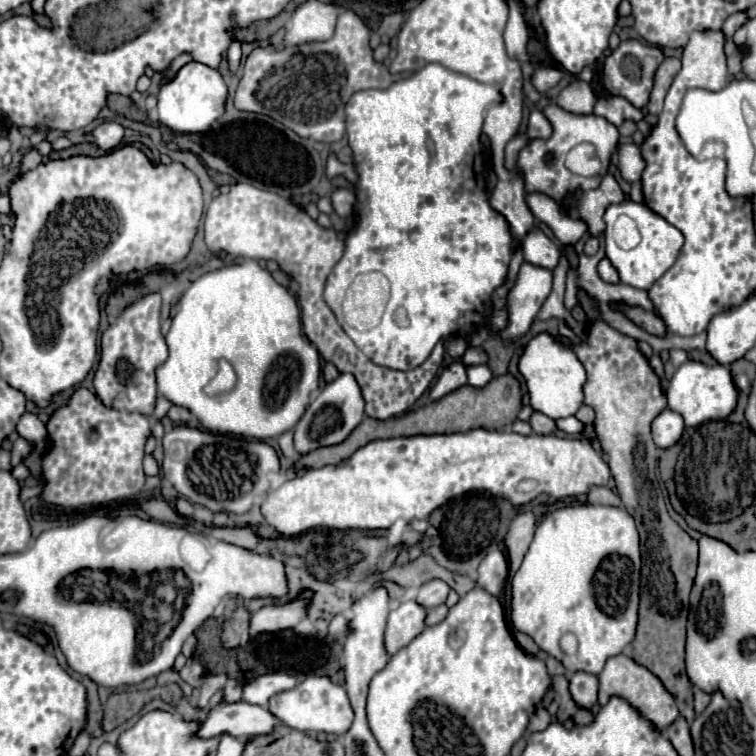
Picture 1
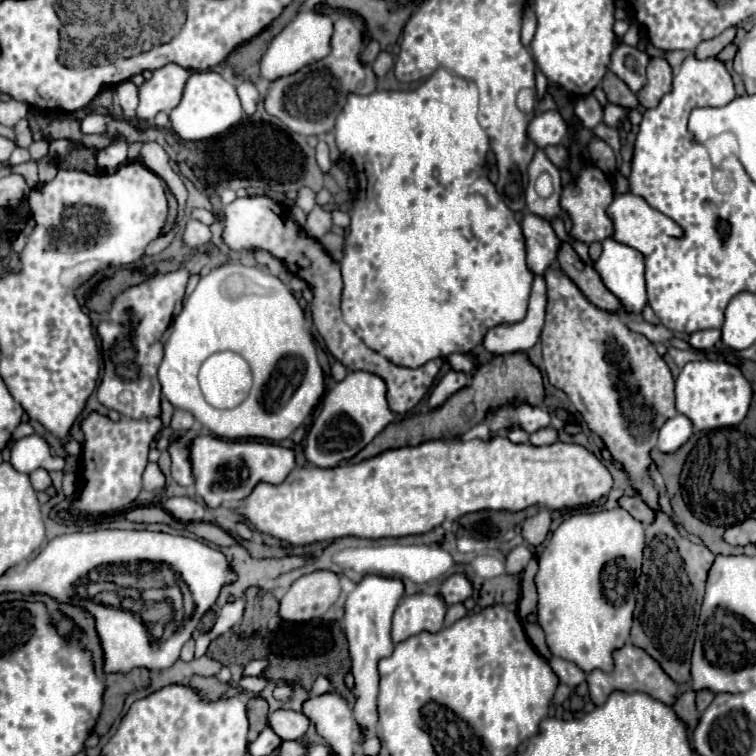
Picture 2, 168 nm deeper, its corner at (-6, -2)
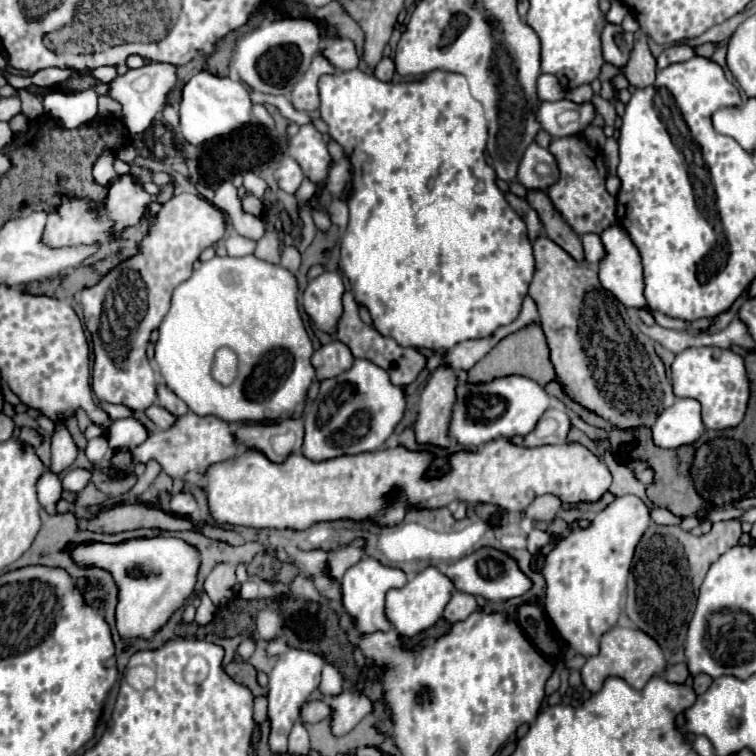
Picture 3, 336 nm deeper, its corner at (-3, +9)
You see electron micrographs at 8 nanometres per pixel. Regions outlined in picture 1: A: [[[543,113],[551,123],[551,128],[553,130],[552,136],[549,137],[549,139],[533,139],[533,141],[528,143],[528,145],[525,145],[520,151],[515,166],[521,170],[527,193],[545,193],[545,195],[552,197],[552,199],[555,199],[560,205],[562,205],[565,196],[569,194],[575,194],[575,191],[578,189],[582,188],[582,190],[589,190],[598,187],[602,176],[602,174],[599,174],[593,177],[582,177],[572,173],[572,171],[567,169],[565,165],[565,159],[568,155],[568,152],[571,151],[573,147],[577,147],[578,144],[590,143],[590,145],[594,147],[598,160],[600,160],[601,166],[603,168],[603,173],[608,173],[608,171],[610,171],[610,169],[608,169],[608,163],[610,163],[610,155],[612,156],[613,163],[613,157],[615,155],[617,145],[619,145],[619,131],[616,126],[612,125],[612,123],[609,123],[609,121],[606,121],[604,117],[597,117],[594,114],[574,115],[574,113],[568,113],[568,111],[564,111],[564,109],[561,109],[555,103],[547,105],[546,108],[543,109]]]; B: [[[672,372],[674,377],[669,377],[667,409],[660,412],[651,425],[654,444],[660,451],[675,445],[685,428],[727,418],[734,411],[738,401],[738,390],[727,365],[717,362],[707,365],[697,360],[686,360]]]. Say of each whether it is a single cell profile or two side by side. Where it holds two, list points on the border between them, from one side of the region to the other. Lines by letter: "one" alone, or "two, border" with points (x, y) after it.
A: one
B: two, border (667, 408), (681, 416), (685, 427)

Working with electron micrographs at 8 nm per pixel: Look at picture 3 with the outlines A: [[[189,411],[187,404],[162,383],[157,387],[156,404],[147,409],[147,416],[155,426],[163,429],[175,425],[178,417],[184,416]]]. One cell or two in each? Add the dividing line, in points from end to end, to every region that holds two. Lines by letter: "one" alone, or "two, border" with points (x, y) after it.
A: two, border (155, 404), (161, 405), (177, 417)

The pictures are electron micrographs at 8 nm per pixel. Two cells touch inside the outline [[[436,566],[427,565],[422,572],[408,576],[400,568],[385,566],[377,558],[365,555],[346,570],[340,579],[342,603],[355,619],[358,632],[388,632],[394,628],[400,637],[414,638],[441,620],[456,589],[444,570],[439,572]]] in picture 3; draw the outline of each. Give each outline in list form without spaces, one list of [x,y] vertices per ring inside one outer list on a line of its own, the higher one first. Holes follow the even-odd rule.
[[[365,555],[357,564],[346,570],[340,579],[342,603],[350,616],[356,621],[359,633],[388,632],[392,623],[386,616],[386,595],[392,588],[401,588],[408,582],[409,576],[400,568],[385,566],[371,556]]]
[[[435,563],[427,565],[422,572],[409,576],[408,582],[403,587],[388,590],[386,616],[400,637],[414,638],[442,619],[442,614],[456,589],[444,570],[440,569],[439,572],[436,566]]]

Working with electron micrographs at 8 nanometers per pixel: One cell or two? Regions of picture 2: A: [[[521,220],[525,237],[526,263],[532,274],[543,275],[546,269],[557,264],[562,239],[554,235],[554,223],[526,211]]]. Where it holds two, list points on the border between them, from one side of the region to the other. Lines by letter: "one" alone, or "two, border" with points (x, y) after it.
A: one

